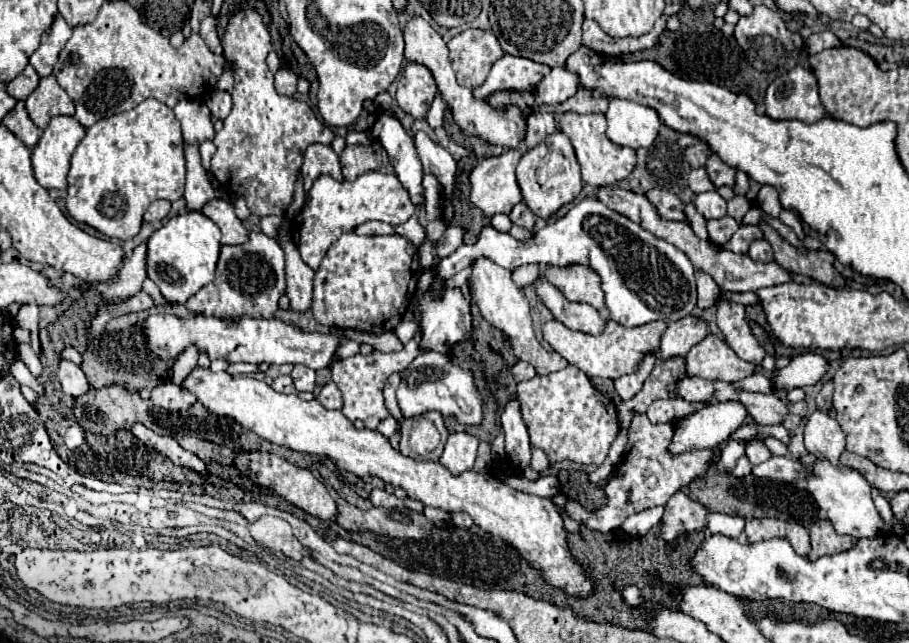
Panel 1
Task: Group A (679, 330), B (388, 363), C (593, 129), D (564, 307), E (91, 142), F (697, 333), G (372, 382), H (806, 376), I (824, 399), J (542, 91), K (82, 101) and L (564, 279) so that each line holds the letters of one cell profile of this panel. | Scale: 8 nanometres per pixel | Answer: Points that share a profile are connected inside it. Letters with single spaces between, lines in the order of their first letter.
A F
B G
C
D
E
H
I
J
K
L

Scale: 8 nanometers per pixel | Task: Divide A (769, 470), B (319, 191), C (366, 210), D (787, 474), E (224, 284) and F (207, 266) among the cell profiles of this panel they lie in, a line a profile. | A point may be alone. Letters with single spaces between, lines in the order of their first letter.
A D
B C
E
F

